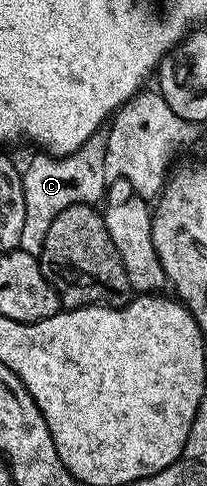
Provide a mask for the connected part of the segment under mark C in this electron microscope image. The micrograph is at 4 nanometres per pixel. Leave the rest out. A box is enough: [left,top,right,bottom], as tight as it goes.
[19,131,108,258]

